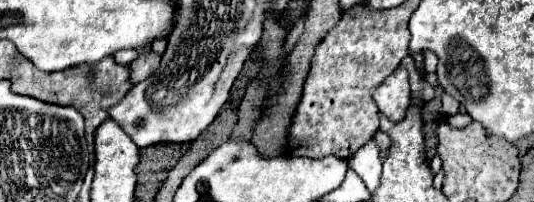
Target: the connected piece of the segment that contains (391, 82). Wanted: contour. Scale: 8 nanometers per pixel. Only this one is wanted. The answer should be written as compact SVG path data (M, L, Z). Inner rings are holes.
M398 68L392 72L374 92L374 102L378 104L378 110L392 122L400 122L410 106L410 84L408 84L408 72L404 68Z

